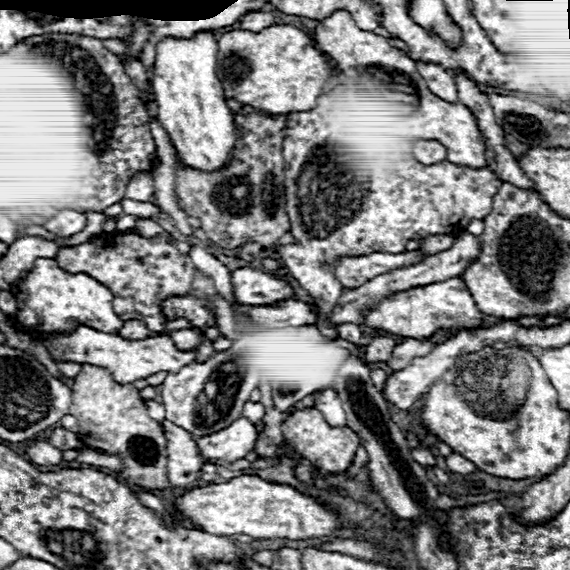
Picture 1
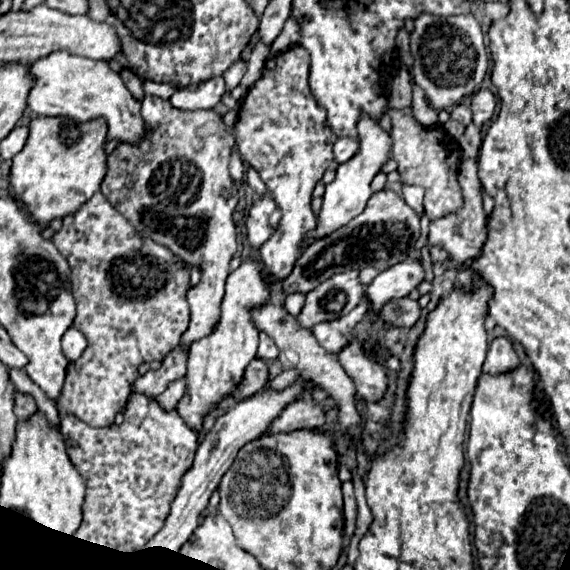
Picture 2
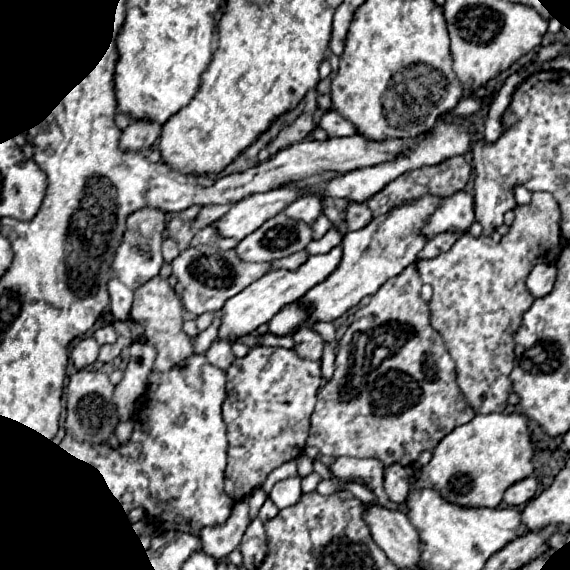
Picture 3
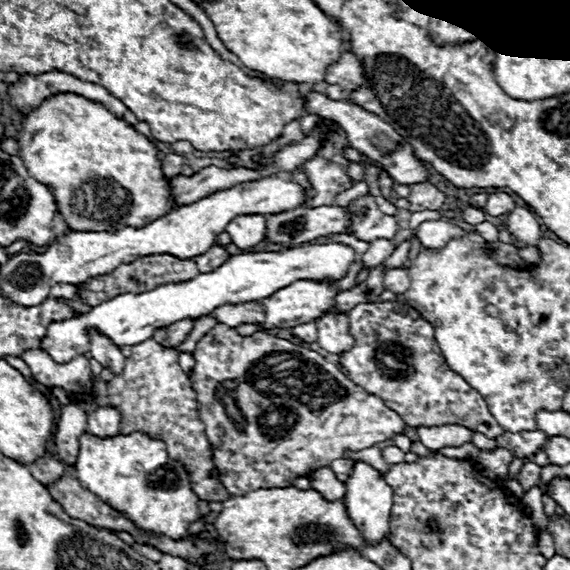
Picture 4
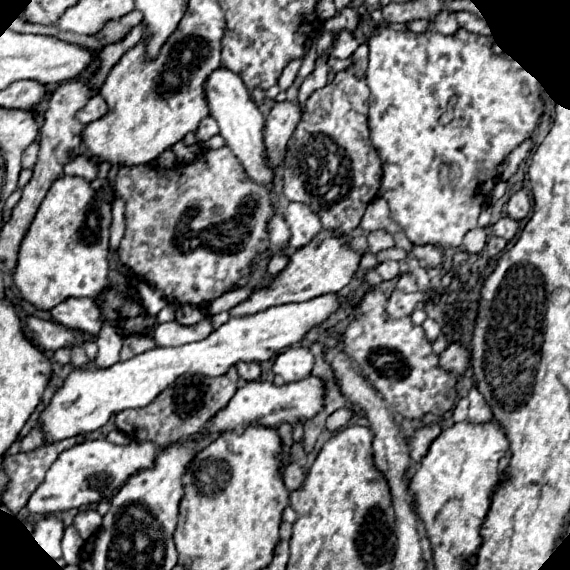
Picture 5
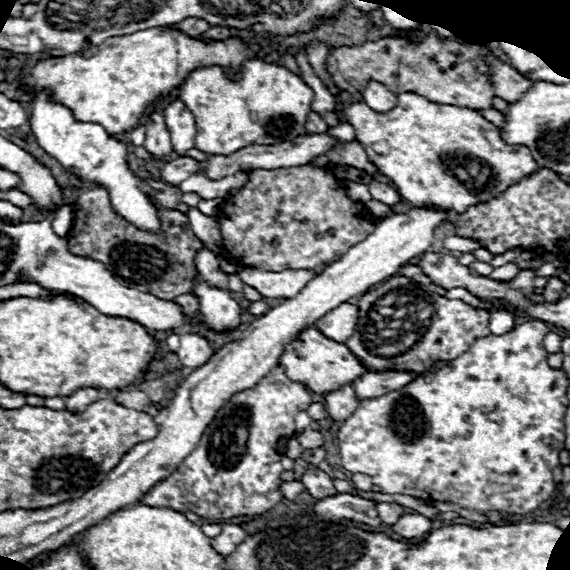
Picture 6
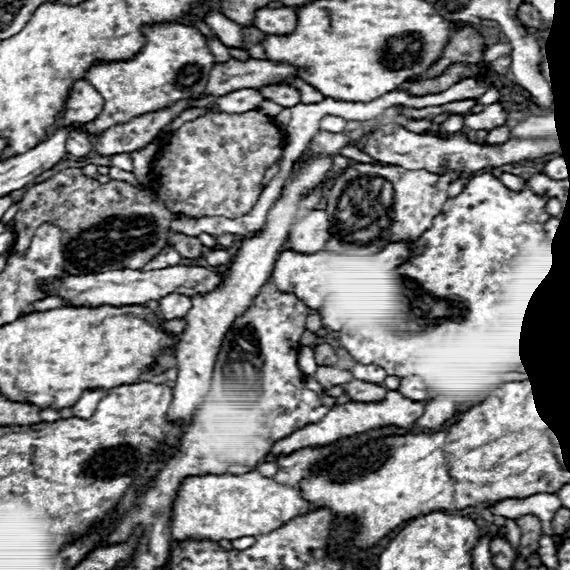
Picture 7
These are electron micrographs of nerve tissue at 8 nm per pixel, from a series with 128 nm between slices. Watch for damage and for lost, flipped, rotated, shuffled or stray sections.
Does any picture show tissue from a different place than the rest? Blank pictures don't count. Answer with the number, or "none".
none

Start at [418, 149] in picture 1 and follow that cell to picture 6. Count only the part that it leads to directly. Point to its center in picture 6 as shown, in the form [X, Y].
[179, 118]

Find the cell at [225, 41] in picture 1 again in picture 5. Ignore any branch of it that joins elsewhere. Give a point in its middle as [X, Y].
[155, 104]

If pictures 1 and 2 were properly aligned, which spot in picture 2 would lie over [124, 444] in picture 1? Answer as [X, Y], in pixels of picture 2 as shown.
[450, 175]

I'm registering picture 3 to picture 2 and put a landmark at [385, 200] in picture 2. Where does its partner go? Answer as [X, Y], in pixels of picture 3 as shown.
[203, 304]

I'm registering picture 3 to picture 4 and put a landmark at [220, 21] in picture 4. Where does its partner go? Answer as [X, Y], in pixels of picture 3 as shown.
[196, 37]

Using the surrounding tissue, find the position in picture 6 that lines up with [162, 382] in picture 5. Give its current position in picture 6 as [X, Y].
[140, 232]

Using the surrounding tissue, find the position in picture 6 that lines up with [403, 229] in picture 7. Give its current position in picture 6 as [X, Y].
[434, 352]

